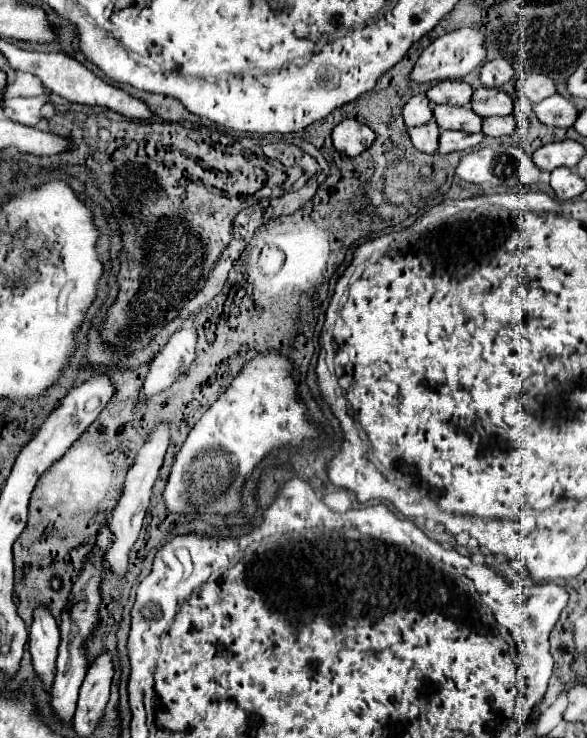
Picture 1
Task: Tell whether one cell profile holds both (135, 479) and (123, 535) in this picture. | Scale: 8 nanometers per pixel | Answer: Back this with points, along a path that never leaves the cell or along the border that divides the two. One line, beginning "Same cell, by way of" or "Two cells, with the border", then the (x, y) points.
Same cell, by way of (125, 531)

